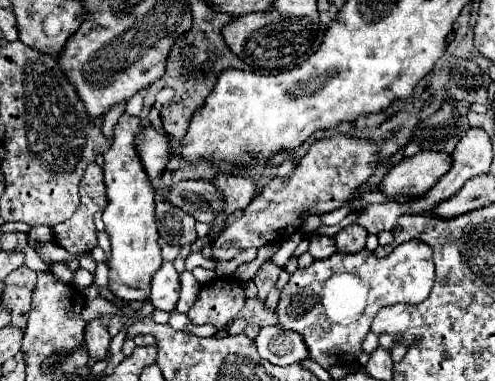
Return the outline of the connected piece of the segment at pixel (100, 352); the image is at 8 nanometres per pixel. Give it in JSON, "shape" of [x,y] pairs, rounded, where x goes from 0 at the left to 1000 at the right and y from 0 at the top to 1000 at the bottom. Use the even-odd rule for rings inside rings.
{"shape":[[[188,835],[172,850],[172,908],[184,934],[208,945],[216,934],[220,898],[224,898],[224,882],[204,835]]]}

